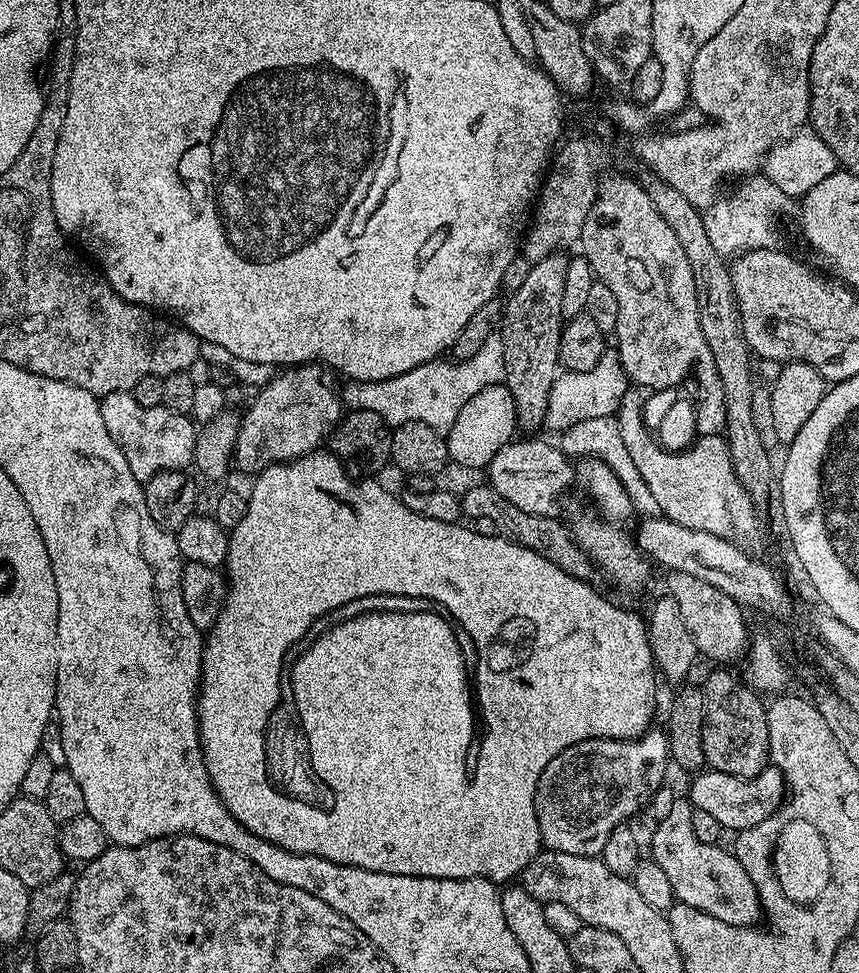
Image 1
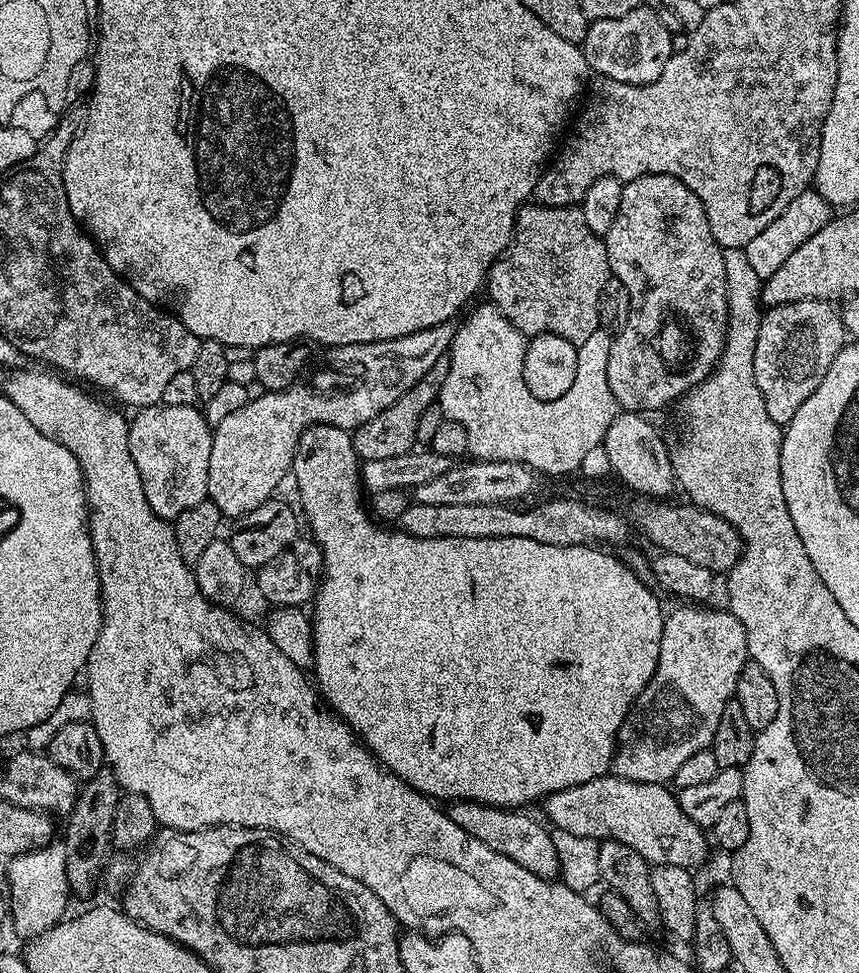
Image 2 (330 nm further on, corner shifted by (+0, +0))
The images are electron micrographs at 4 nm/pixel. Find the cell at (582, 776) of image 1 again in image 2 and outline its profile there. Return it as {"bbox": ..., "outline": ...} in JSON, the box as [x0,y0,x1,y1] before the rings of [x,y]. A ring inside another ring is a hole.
{"bbox":[610,607,750,785],"outline":[[[686,607],[690,608],[676,608],[665,615],[658,666],[642,694],[638,694],[616,735],[616,753],[612,755],[610,768],[615,775],[630,782],[667,785],[688,758],[704,749],[711,749],[714,730],[718,730],[718,718],[722,718],[726,702],[735,697],[738,674],[742,674],[742,666],[750,660],[744,627],[734,613],[723,607]]]}

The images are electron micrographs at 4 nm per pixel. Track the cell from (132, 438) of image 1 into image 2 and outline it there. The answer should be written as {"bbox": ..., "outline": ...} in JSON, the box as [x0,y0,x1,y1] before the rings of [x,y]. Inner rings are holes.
{"bbox":[128,403,213,521],"outline":[[[158,403],[139,409],[133,416],[136,417],[131,417],[128,426],[130,458],[134,458],[134,466],[138,466],[146,502],[150,502],[150,510],[154,510],[158,518],[176,521],[180,514],[208,499],[213,429],[196,406]]]}

